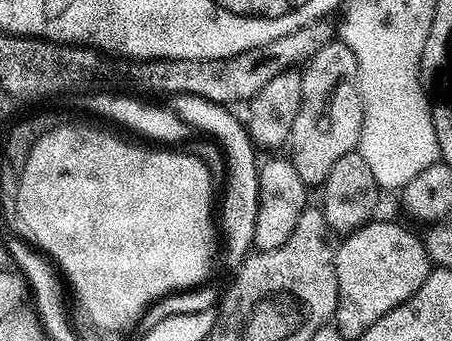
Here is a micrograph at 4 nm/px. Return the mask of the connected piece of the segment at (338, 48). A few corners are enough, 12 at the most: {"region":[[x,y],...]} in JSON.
{"region":[[333,41],[302,68],[289,158],[315,189],[356,150],[357,59]]}

